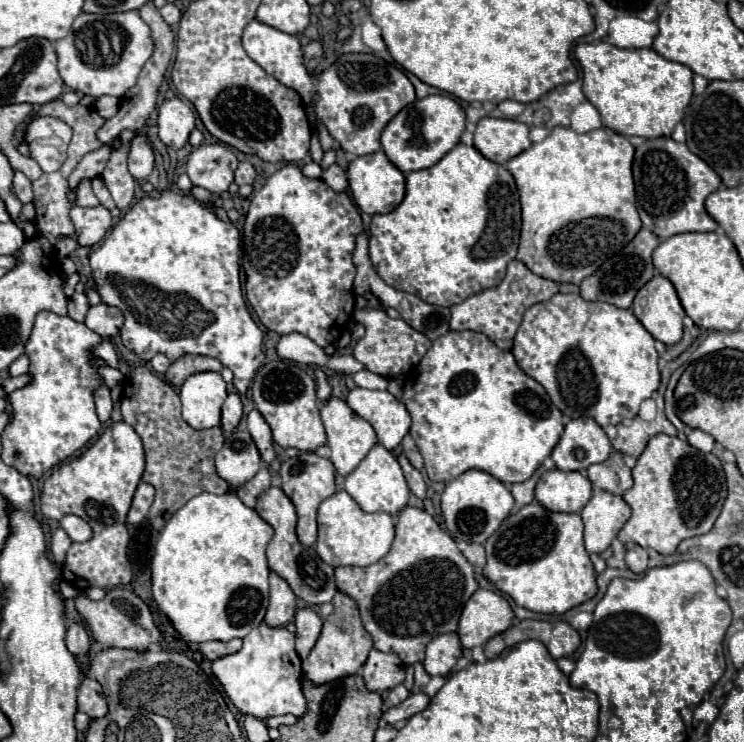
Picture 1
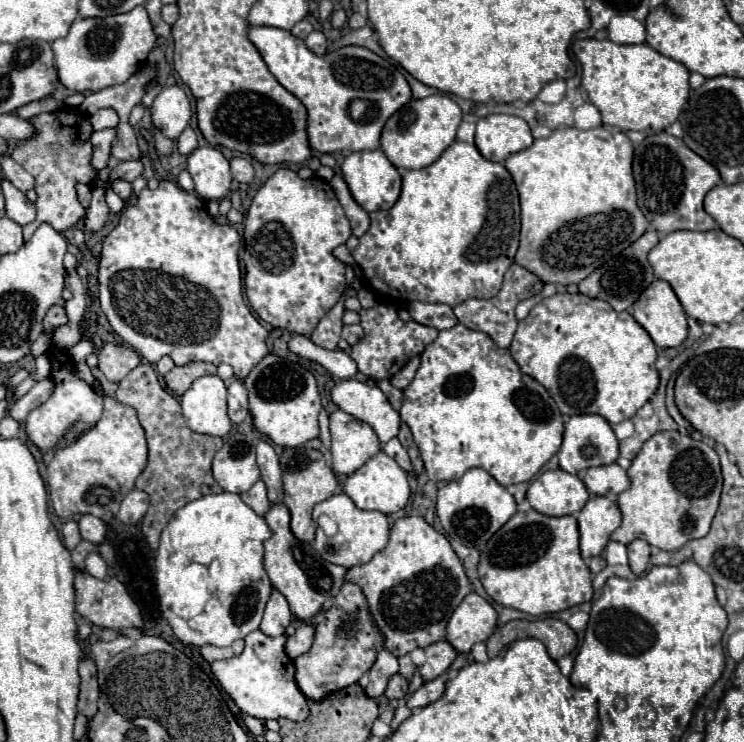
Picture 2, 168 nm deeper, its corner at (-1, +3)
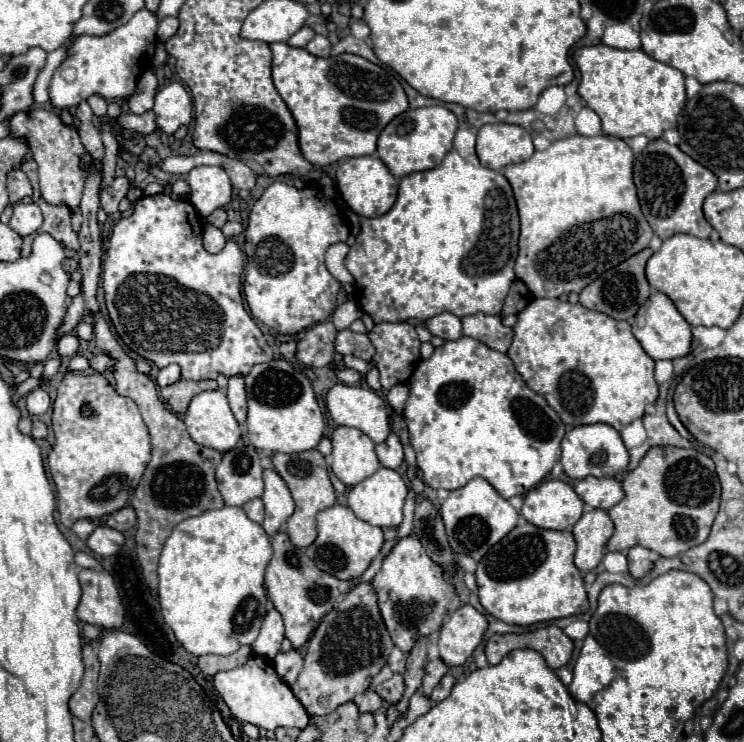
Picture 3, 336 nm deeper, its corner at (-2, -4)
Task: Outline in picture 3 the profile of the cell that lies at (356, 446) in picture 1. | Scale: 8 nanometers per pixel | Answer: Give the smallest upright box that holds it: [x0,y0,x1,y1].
[332,426,380,486]

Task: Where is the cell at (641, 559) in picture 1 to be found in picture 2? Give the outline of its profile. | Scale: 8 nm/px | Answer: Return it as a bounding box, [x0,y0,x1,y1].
[627,539,651,575]

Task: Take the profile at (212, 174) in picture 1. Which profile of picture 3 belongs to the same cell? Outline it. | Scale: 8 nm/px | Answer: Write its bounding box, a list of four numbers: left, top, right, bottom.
[188,166,232,216]

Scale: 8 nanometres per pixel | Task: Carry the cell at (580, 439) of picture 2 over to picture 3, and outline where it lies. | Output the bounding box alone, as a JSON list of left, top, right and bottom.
[562,424,628,480]

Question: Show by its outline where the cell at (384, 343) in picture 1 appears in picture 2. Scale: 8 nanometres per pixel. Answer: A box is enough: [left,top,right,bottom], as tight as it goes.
[351,303,437,379]

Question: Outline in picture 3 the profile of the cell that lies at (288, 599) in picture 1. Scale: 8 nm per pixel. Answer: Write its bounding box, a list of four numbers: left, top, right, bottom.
[250,610,284,660]

